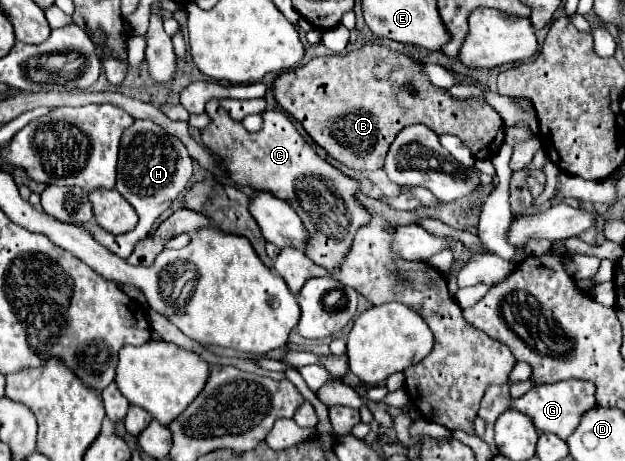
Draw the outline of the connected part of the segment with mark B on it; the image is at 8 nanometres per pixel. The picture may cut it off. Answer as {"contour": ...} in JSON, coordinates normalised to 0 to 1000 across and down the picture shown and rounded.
{"contour":[[[586,95],[550,121],[512,121],[474,152],[448,161],[438,182],[438,208],[445,226],[486,273],[502,312],[518,321],[522,334],[544,356],[566,369],[611,364],[614,334],[630,308],[637,282],[669,265],[688,273],[698,291],[733,295],[752,321],[758,343],[790,343],[806,312],[806,265],[787,230],[771,217],[723,217],[710,191],[688,182],[688,174],[672,156],[669,134],[608,95]]]}

